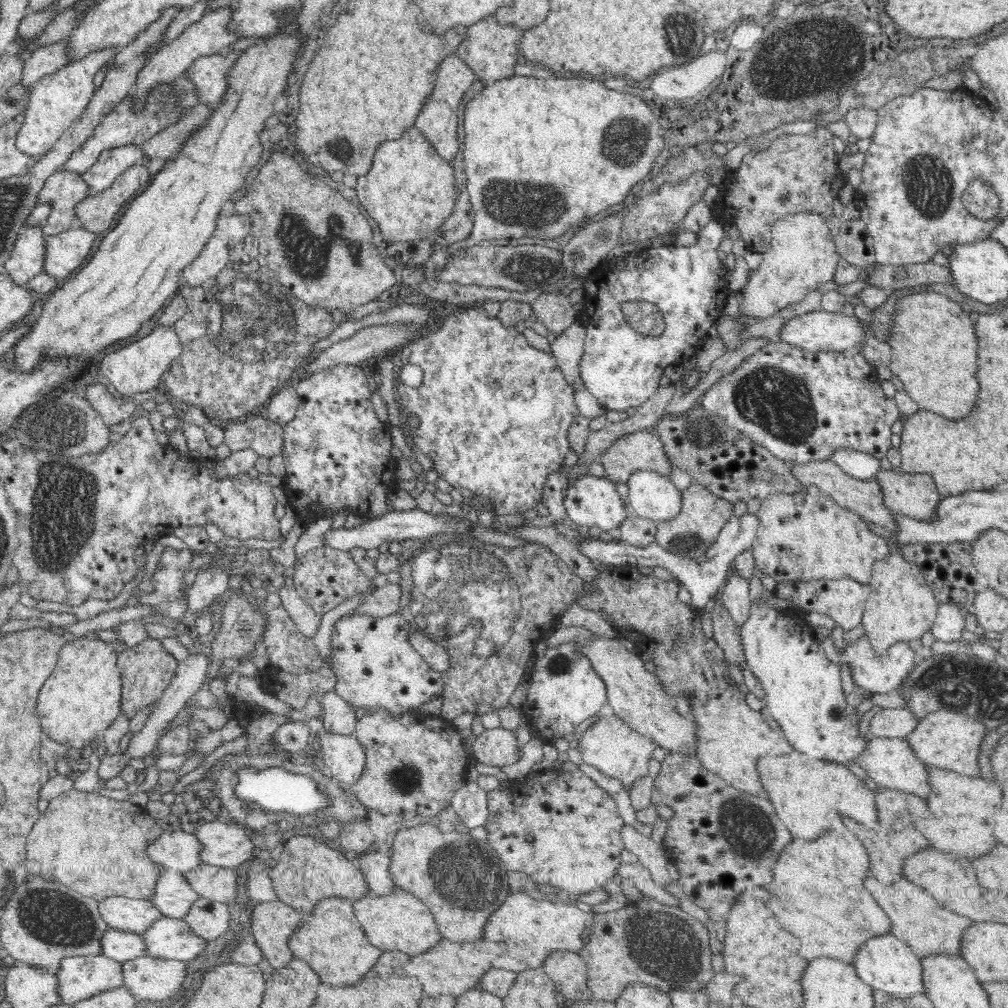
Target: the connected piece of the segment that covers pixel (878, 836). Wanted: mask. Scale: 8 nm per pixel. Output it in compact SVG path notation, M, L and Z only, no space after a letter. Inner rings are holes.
M882 786L872 792L874 792L874 800L876 800L880 828L874 830L874 828L862 826L852 818L844 818L844 824L866 846L868 854L870 854L872 878L875 876L879 882L890 885L900 880L904 859L920 849L926 850L929 841L915 826L914 794Z

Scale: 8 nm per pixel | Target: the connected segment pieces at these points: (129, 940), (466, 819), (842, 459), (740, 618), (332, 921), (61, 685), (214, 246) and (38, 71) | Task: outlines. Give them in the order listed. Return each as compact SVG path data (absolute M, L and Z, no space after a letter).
M109 929L100 938L102 956L117 962L127 962L147 955L146 943L142 935Z
M465 782L452 797L450 806L458 815L458 820L469 830L483 827L488 818L488 797L486 790L476 782Z
M853 449L836 450L832 458L844 472L850 477L860 481L875 481L878 470L880 470L880 461L878 458L862 453Z
M734 573L732 576L732 578L726 580L718 596L730 613L737 628L740 629L740 626L750 616L751 600L748 581L742 579L737 573Z
M346 898L323 899L315 910L305 915L304 922L288 940L288 946L296 959L304 960L318 972L322 982L350 986L362 980L366 972L378 962L380 952L366 940L361 924L355 916L355 902Z
M89 635L75 638L62 645L56 668L39 690L38 716L40 716L44 732L48 734L48 736L45 734L45 737L64 743L68 741L68 745L80 749L100 737L102 732L112 724L121 712L122 700L121 670L117 665L117 653L111 643Z
M220 215L213 235L200 254L181 272L188 286L200 287L205 280L216 277L218 272L229 265L230 248L244 248L244 238L250 234L251 225L246 215Z
M65 41L42 45L25 57L19 84L32 89L42 78L61 70L70 62L69 54L65 53L66 47Z

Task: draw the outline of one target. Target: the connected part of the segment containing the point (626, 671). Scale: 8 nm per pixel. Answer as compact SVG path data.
M614 639L583 640L578 644L578 651L582 651L594 671L602 677L606 684L608 704L632 730L651 739L655 744L666 748L669 752L679 752L693 756L696 752L696 721L678 713L670 695L664 691L658 675L644 667L644 661L634 652Z

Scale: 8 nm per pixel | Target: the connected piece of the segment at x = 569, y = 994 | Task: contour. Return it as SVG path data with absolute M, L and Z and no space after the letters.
M557 950L549 955L542 969L552 979L563 1004L589 1000L591 991L586 979L587 963L582 956L568 950Z

